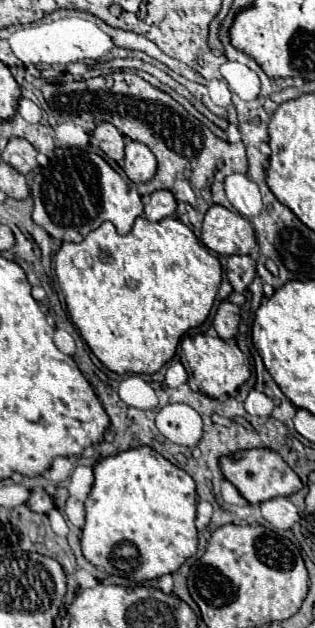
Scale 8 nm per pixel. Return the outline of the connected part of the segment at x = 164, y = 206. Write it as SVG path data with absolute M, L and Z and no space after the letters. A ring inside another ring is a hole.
M167 189L153 191L149 195L147 205L145 205L145 217L149 221L161 221L165 217L173 217L175 215L175 207L177 207L177 201L175 201L171 191L167 191Z

